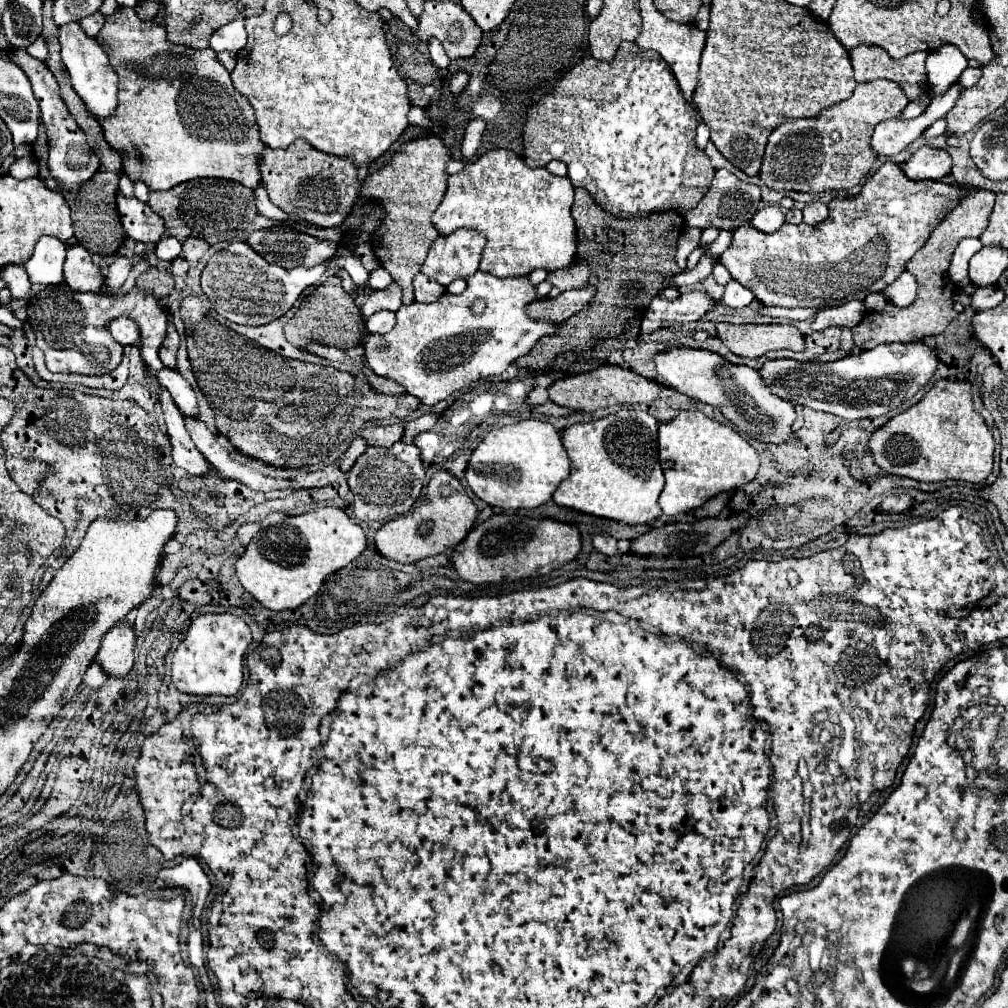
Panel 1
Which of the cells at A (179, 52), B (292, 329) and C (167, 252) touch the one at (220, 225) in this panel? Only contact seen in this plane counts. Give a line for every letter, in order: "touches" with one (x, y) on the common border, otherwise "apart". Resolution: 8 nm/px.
A: touches (204, 178)
B: apart
C: touches (173, 237)

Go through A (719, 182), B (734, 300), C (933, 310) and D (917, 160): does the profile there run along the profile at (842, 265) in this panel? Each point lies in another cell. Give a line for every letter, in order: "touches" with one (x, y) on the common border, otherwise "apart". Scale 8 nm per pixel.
A: touches (740, 225)
B: touches (746, 287)
C: touches (930, 233)
D: touches (914, 179)

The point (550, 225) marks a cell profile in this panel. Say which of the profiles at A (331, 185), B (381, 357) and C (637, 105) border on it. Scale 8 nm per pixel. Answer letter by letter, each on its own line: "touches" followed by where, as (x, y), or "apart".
A: touches (437, 207)
B: touches (501, 277)
C: touches (531, 167)

